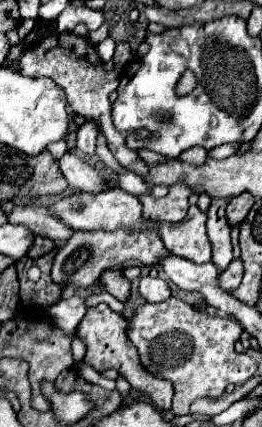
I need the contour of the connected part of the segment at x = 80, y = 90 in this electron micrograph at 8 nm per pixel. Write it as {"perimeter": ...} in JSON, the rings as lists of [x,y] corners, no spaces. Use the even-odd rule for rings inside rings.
{"perimeter":[[[75,33],[49,35],[45,39],[41,39],[39,45],[35,45],[23,53],[23,57],[19,59],[17,71],[21,75],[27,75],[27,77],[49,77],[49,79],[53,79],[65,91],[67,103],[73,107],[75,113],[99,121],[101,133],[105,135],[107,145],[109,145],[111,153],[115,155],[115,159],[123,167],[131,169],[133,173],[137,173],[141,177],[149,175],[149,165],[135,151],[125,149],[125,137],[121,137],[121,133],[117,133],[117,129],[113,129],[113,121],[109,117],[109,107],[111,107],[109,93],[117,89],[119,79],[115,73],[109,73],[103,69],[103,61],[99,57],[97,45],[93,49],[93,43],[87,37],[79,37]]]}

